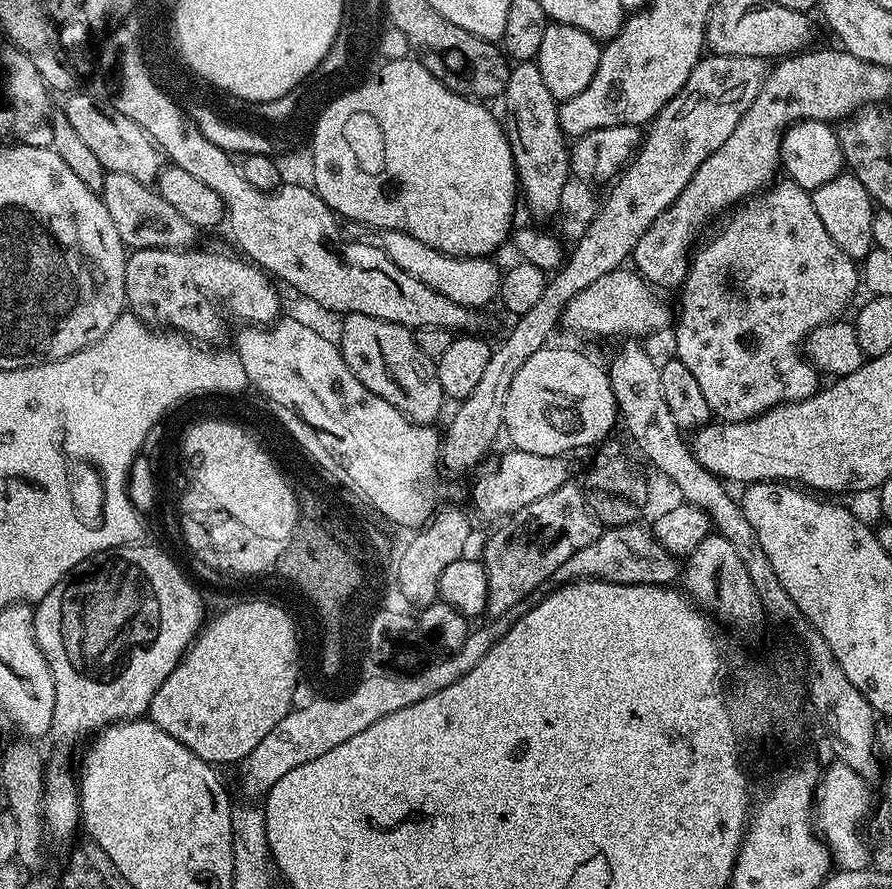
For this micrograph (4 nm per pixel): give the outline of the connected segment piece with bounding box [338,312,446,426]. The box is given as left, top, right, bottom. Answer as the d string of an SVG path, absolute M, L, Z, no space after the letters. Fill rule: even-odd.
M357 312L347 313L343 320L338 347L354 378L358 378L366 390L378 394L378 398L386 398L386 402L390 402L390 406L397 408L406 419L416 424L435 425L446 397L442 382L438 382L436 361L418 350L413 329Z

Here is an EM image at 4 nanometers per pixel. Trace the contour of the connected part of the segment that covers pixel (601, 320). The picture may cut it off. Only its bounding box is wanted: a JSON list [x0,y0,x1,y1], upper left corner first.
[562,267,673,338]

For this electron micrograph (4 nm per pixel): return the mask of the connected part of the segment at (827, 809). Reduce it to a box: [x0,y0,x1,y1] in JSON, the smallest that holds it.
[814,762,872,871]

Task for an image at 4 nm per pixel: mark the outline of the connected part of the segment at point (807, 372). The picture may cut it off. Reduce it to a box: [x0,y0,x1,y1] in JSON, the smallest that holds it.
[674,178,862,424]

